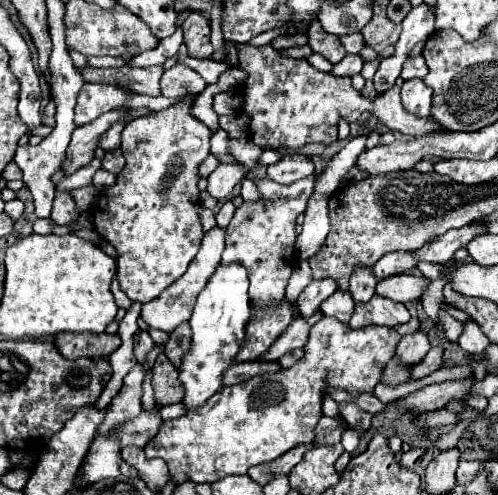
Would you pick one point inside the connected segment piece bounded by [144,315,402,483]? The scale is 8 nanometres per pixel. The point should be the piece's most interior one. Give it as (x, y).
(256, 421)

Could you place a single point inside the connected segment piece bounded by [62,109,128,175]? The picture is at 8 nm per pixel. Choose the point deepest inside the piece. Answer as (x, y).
(80, 152)

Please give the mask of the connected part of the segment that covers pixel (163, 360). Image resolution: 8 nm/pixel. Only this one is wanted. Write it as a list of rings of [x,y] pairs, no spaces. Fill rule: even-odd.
[[[160,353],[154,363],[152,387],[154,387],[154,399],[160,407],[180,403],[180,399],[184,395],[184,387],[178,381],[178,371],[164,353]]]

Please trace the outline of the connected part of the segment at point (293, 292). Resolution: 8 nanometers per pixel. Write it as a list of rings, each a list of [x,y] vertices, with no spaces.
[[[301,261],[292,272],[285,291],[285,297],[290,303],[295,303],[302,289],[313,280],[312,270],[308,261]]]

